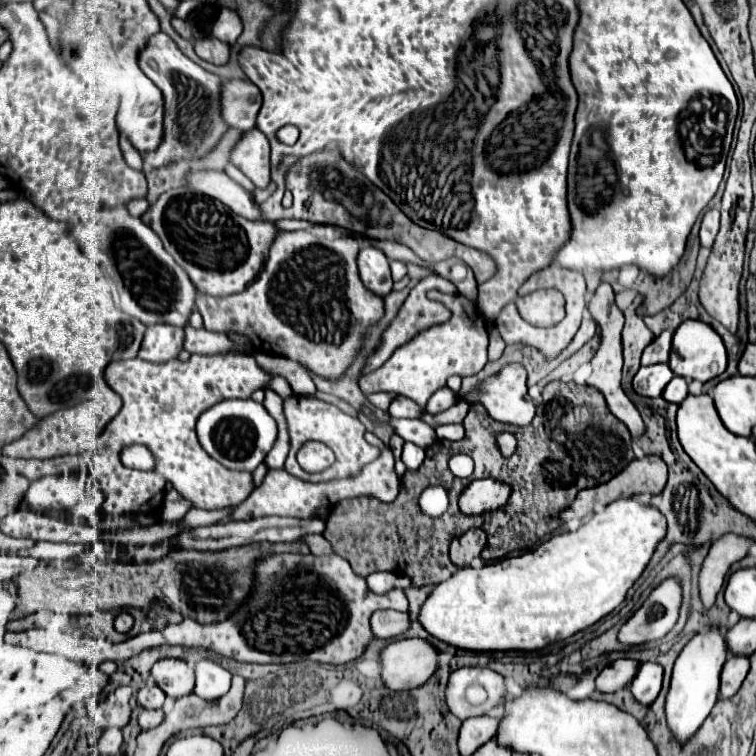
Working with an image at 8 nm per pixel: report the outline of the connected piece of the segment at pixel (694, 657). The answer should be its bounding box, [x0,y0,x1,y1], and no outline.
[666,626,728,742]

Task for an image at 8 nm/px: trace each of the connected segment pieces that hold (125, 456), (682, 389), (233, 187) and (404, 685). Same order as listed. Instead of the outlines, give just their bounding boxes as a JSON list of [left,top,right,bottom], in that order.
[[120,446,156,470],[662,376,688,404],[188,172,262,220],[382,638,438,690]]

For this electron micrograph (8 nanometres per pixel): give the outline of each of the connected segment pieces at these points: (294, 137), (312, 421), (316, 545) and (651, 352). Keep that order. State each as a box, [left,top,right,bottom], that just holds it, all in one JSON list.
[[278,126,298,145],[284,396,380,482],[300,534,334,556],[642,330,672,366]]

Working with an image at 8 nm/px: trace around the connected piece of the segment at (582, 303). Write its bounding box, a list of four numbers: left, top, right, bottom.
[520,264,586,342]

